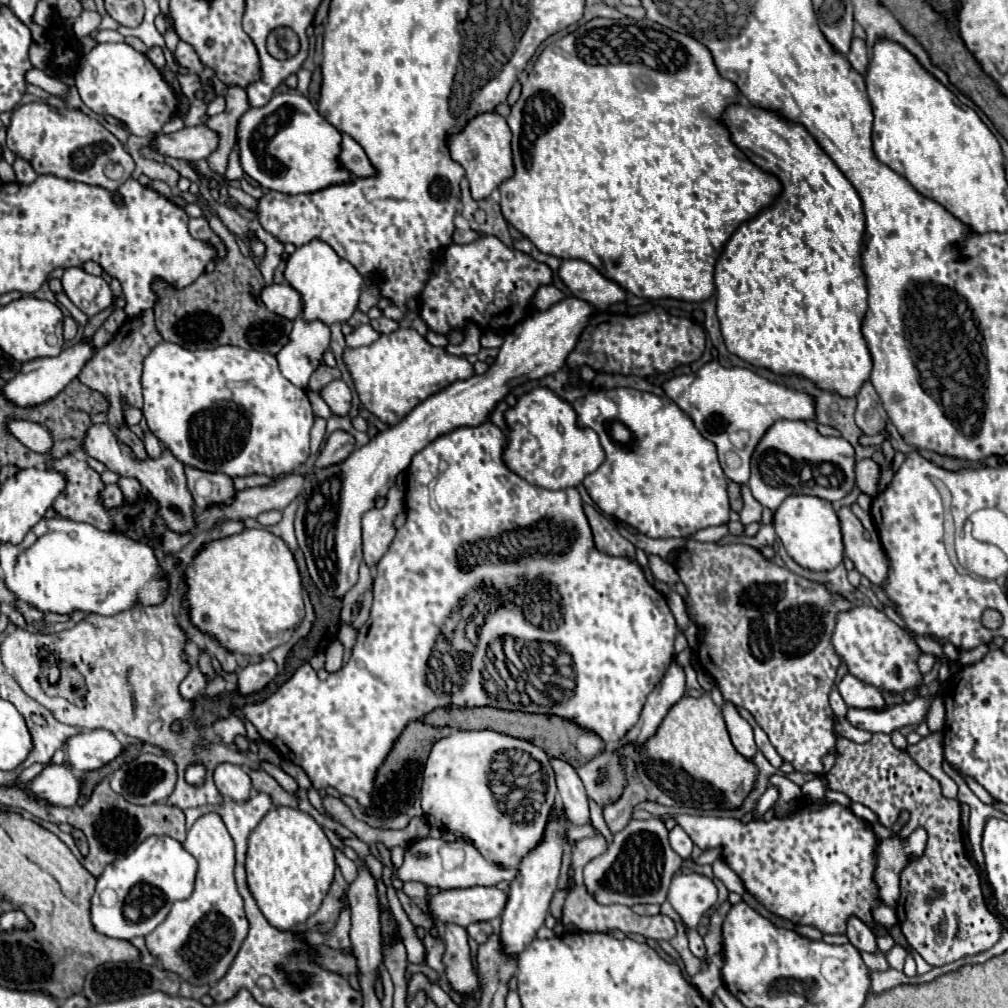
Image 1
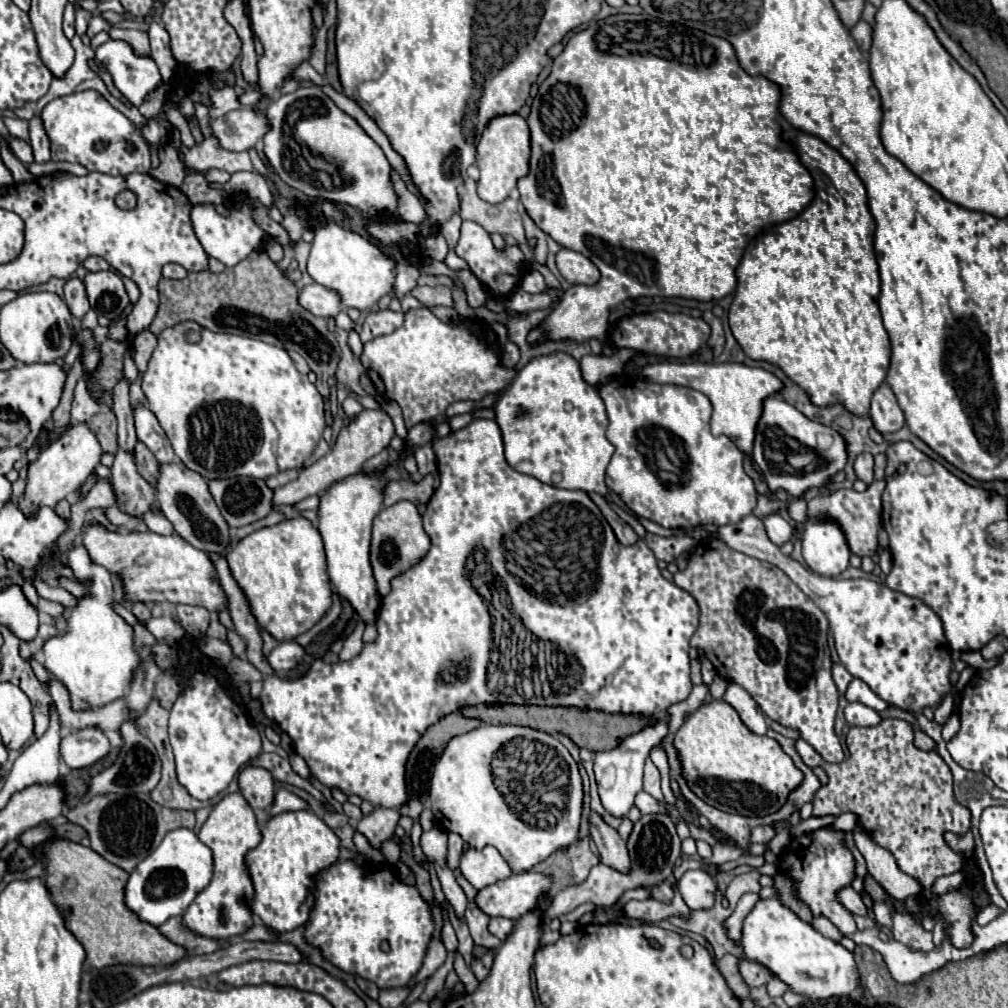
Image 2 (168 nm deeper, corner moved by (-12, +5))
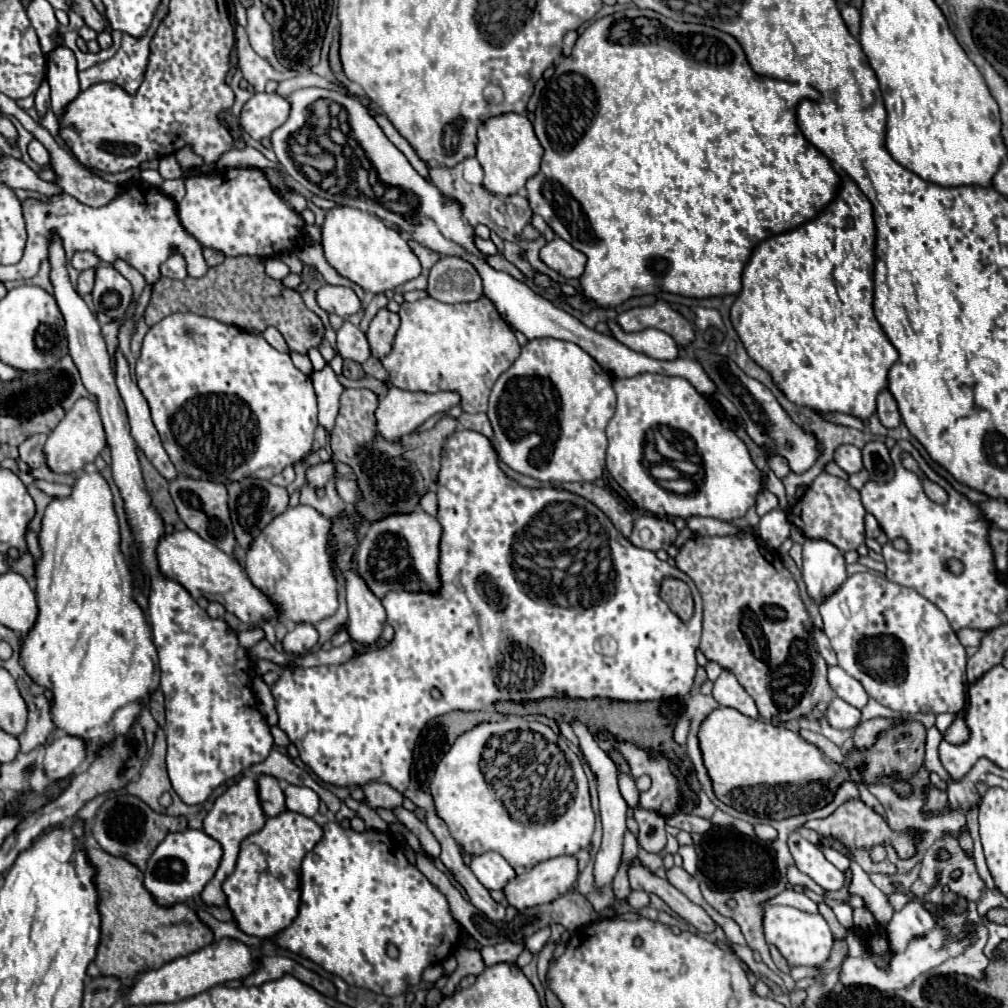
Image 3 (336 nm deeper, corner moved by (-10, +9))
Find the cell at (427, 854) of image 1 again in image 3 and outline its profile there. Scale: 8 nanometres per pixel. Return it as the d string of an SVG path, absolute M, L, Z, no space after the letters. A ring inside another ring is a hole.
M493 851L473 857L469 867L473 875L491 891L503 889L515 877L513 867L499 853L493 853Z

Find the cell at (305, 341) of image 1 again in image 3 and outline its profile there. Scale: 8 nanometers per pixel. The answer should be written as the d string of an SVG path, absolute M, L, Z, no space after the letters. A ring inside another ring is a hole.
M267 327L267 329L265 329L261 335L263 335L263 337L265 337L265 341L267 341L271 347L275 347L277 351L289 353L289 347L287 347L285 339L281 337L281 333L279 333L275 327Z

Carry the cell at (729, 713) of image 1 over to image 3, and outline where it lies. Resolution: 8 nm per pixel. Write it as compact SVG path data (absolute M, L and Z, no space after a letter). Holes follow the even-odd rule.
M723 671L717 681L713 683L713 699L721 705L721 707L733 707L737 711L741 711L743 715L749 717L759 717L755 701L747 695L747 691L739 685L739 681L735 679L735 675L731 671Z

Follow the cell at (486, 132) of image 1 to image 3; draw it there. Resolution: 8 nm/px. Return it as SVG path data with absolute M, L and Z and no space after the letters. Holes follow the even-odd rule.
M505 113L487 119L479 127L479 143L477 143L477 161L485 171L485 189L495 195L515 195L525 187L527 179L531 179L539 171L539 163L543 157L543 147L533 131L531 121L519 113Z

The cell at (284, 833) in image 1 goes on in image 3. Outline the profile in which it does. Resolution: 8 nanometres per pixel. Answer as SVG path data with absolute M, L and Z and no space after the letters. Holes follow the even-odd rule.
M283 811L277 817L269 817L265 827L243 839L237 867L223 881L227 907L235 917L235 925L259 939L277 935L293 923L301 899L299 869L305 853L309 853L323 837L323 829L309 817Z

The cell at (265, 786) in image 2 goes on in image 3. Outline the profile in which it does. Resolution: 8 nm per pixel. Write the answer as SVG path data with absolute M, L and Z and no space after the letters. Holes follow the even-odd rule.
M269 775L259 777L259 797L261 797L261 807L267 817L275 817L287 809L285 795L275 777L269 777Z

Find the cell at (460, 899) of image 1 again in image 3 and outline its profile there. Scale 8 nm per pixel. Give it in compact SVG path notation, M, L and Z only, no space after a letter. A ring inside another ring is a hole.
M555 857L541 861L533 869L517 875L507 883L507 901L515 909L527 909L549 903L559 895L571 891L579 877L575 857Z

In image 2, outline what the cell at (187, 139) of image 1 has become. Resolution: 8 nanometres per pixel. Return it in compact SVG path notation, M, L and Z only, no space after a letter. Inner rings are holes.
M237 109L211 121L211 133L227 151L247 151L267 133L267 119L253 109Z

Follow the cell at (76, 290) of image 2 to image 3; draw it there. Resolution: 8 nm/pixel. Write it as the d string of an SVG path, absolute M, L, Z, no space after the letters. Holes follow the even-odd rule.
M85 269L85 271L79 275L77 291L79 291L81 295L87 295L87 293L91 293L93 283L95 283L95 269Z

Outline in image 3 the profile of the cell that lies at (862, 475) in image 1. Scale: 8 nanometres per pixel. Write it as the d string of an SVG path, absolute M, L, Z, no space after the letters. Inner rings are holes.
M843 445L835 449L835 459L833 459L845 473L859 473L863 469L861 461L861 451L855 445Z

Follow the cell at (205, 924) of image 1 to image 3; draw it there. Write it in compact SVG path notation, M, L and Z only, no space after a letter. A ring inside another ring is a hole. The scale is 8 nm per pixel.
M243 777L237 783L233 783L231 787L227 787L227 791L215 799L213 809L209 811L209 815L203 821L203 831L211 837L215 837L221 847L223 847L223 859L221 865L215 873L215 877L207 883L207 887L201 893L201 899L207 905L225 905L225 893L221 891L221 883L227 879L227 875L231 875L231 871L235 869L235 861L239 855L239 845L247 835L253 835L255 831L259 831L265 823L265 813L261 809L259 803L259 791L257 791L257 781L251 777Z

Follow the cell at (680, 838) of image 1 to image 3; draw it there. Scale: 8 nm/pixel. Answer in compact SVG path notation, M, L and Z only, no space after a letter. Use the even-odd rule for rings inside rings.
M694 845L689 846L680 846L679 855L681 855L683 860L683 868L689 873L689 875L697 874L697 863L698 863L698 854Z

